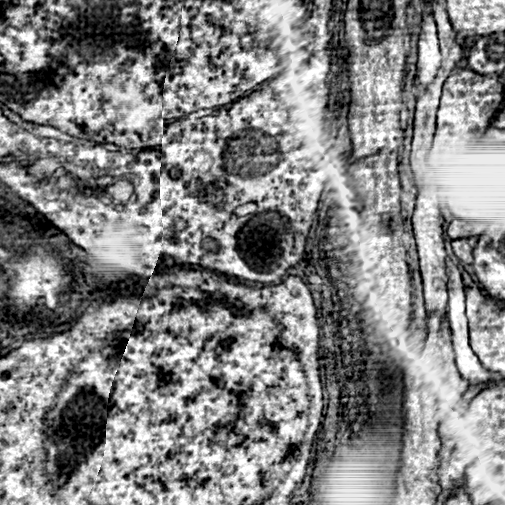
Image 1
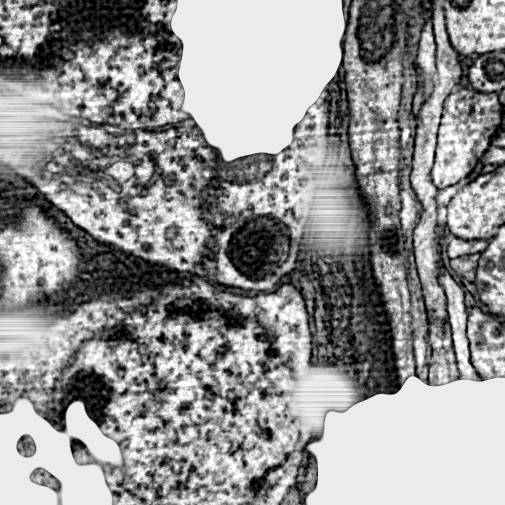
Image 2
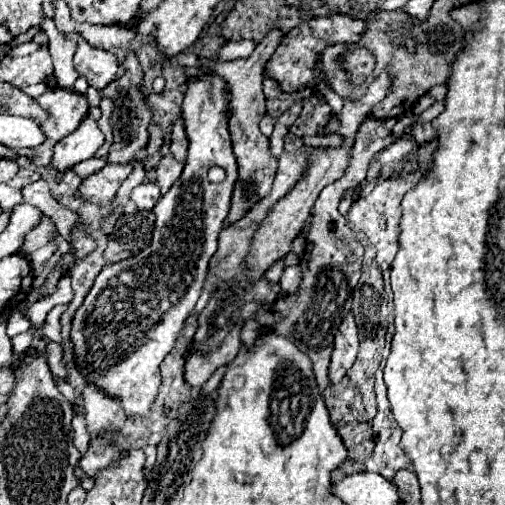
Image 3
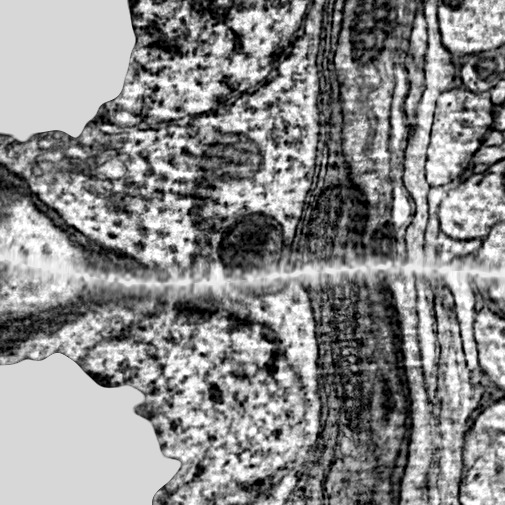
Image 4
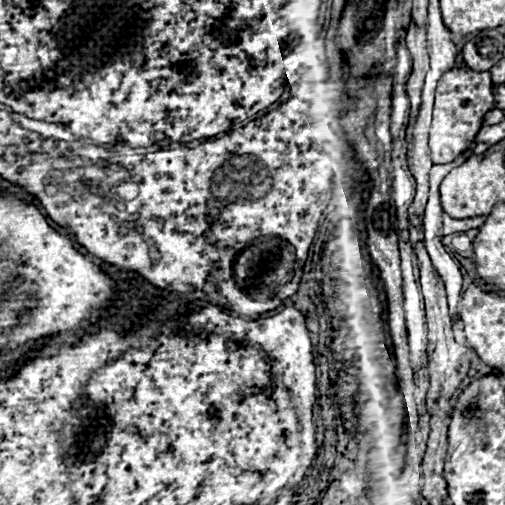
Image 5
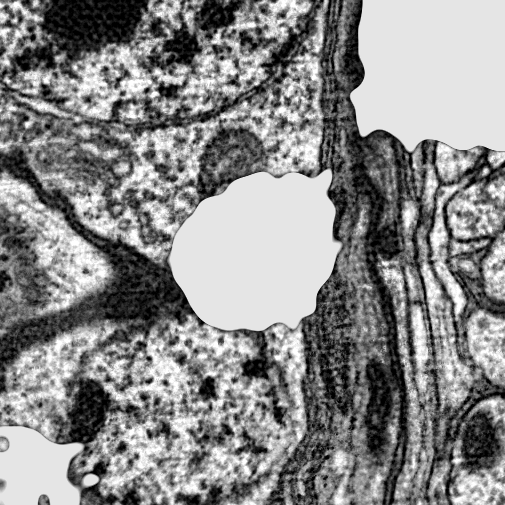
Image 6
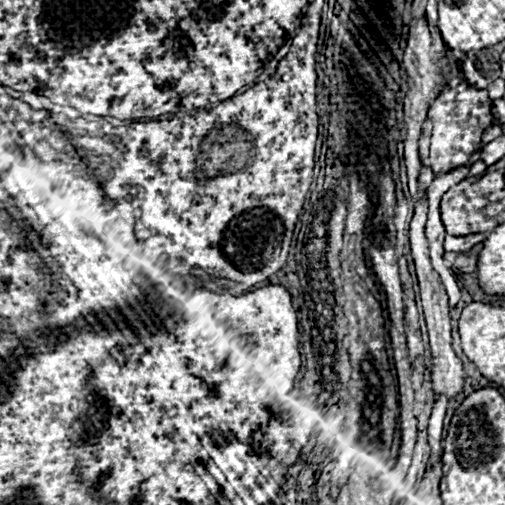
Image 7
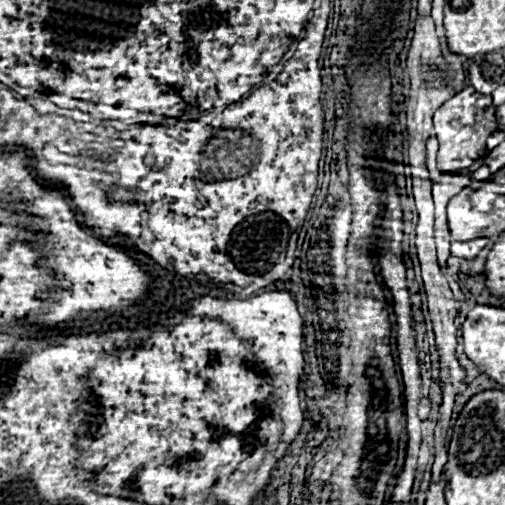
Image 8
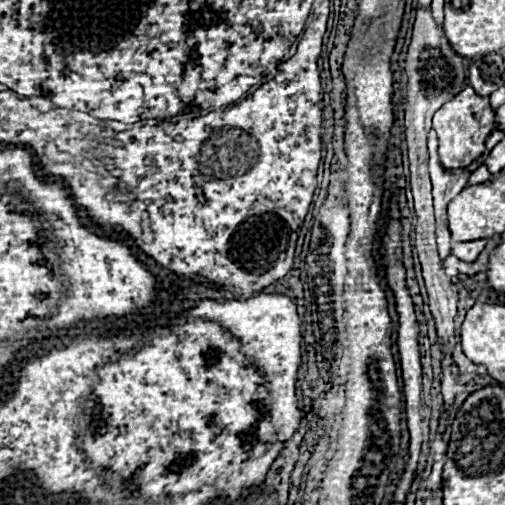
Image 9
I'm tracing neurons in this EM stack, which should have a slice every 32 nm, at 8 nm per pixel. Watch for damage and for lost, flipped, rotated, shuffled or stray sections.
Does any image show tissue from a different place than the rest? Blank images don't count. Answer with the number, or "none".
3

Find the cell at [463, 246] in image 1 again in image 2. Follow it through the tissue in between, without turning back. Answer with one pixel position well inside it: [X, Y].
[466, 266]

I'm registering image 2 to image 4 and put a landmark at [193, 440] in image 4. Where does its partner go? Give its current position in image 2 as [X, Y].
[186, 439]

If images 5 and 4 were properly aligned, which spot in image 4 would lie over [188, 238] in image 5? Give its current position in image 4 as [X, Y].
[175, 215]

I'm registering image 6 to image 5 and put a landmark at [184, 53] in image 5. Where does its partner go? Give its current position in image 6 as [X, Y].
[178, 31]

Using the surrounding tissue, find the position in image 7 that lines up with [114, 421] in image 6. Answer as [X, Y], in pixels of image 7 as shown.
[120, 426]

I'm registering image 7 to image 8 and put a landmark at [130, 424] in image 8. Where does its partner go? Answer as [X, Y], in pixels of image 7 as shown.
[136, 429]

